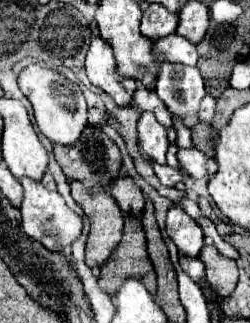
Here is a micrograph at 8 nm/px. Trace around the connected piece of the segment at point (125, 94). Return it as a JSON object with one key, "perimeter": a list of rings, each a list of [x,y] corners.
{"perimeter":[[[100,36],[92,38],[90,50],[86,54],[86,74],[90,84],[104,90],[118,106],[132,104],[136,80],[118,76],[112,48]]]}

